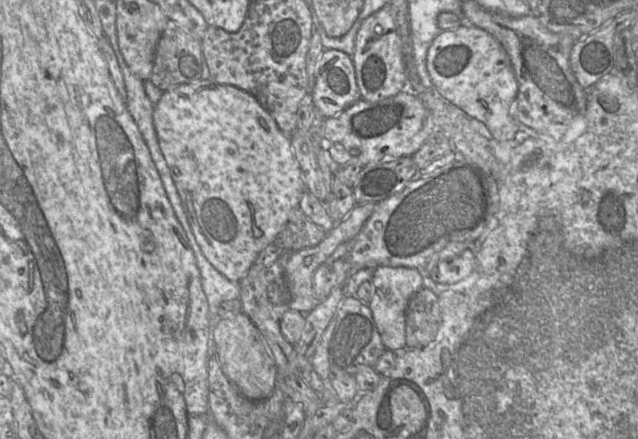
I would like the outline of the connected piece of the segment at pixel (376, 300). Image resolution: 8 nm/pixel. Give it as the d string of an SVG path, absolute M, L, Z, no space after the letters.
M379 266L371 278L374 291L368 303L373 320L387 350L400 351L406 347L406 309L410 298L423 287L423 276L415 268Z

